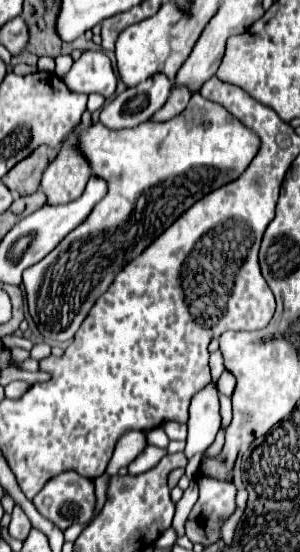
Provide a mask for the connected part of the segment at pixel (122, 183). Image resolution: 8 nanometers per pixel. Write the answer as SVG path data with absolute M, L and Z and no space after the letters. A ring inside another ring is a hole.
M195 94L189 100L187 108L169 122L143 122L127 130L111 130L97 122L87 132L83 132L79 144L81 152L87 156L93 168L93 174L109 182L109 192L79 228L69 232L61 240L61 244L57 244L57 248L49 252L39 264L33 264L23 272L29 312L39 332L45 338L61 338L61 342L75 336L95 300L103 292L107 292L115 276L123 270L125 264L129 264L129 260L137 258L155 238L159 238L185 210L189 210L205 194L221 188L221 184L229 184L231 180L239 178L259 150L259 138L249 128L245 128L223 106L205 100L201 94ZM137 204L139 216L131 218L131 212Z

